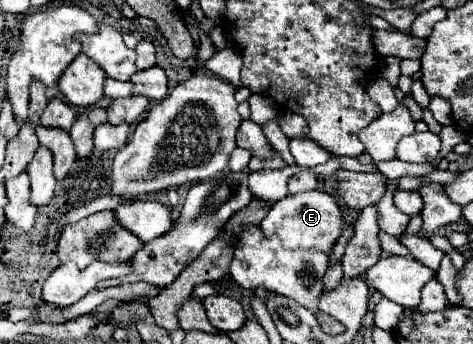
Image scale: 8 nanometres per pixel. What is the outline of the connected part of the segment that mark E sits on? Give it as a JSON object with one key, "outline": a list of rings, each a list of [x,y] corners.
{"outline":[[[318,190],[292,194],[292,196],[278,200],[260,224],[260,228],[266,236],[276,234],[284,242],[286,248],[306,248],[306,250],[318,248],[324,252],[330,252],[334,248],[344,226],[346,226],[346,220],[342,216],[342,210],[336,204],[334,196],[330,196],[326,192],[318,192]]]}

